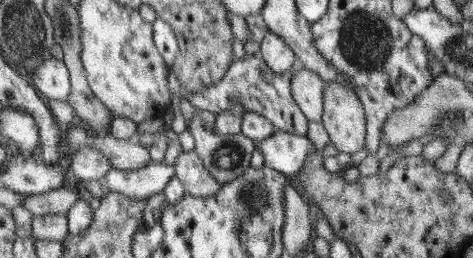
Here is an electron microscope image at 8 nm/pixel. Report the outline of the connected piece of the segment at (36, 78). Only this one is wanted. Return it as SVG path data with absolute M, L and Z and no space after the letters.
M54 56L46 58L31 73L34 87L50 100L68 100L71 77L68 77L66 66L67 64Z

